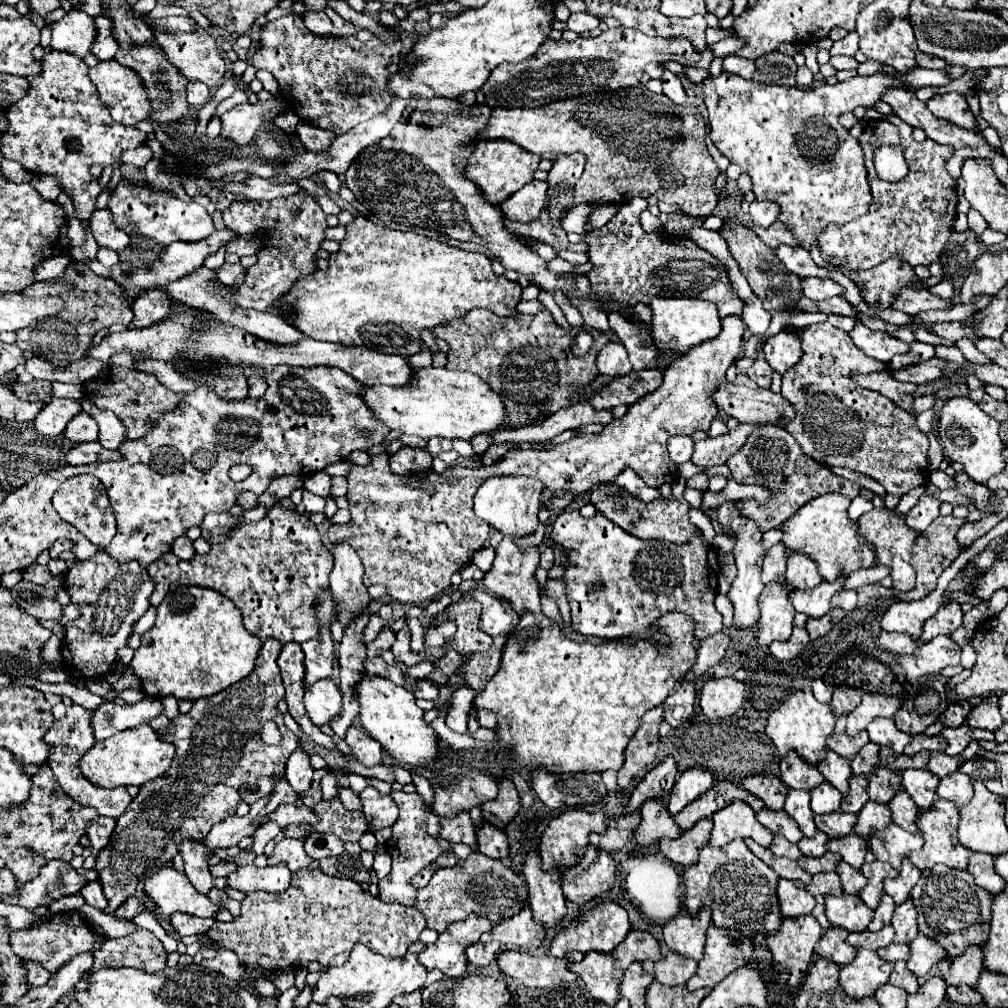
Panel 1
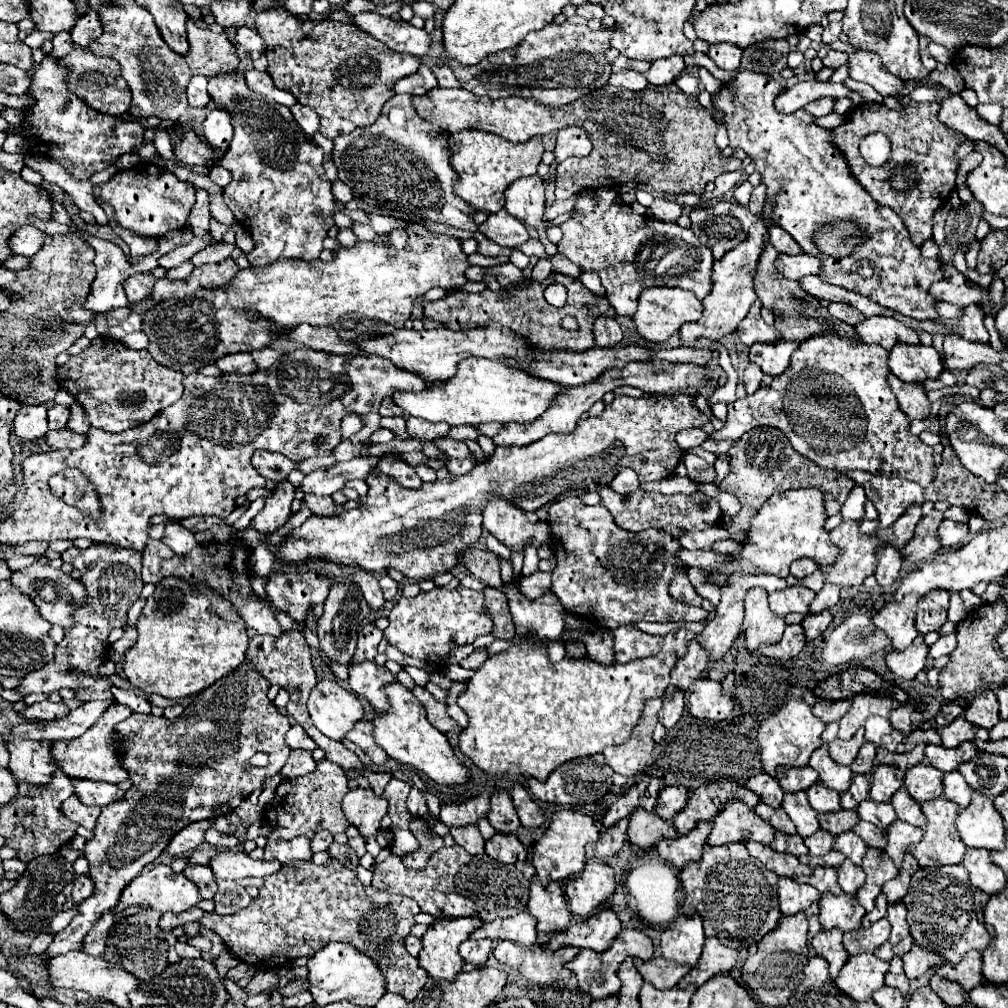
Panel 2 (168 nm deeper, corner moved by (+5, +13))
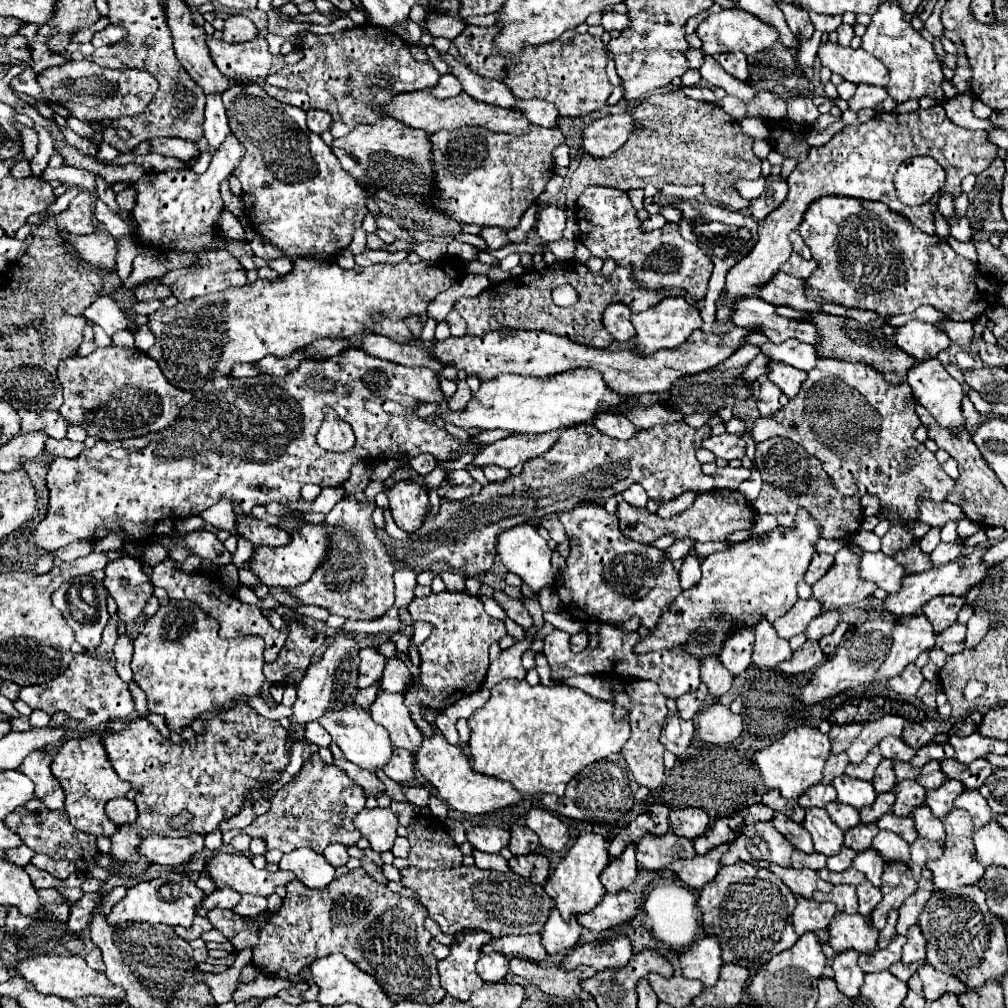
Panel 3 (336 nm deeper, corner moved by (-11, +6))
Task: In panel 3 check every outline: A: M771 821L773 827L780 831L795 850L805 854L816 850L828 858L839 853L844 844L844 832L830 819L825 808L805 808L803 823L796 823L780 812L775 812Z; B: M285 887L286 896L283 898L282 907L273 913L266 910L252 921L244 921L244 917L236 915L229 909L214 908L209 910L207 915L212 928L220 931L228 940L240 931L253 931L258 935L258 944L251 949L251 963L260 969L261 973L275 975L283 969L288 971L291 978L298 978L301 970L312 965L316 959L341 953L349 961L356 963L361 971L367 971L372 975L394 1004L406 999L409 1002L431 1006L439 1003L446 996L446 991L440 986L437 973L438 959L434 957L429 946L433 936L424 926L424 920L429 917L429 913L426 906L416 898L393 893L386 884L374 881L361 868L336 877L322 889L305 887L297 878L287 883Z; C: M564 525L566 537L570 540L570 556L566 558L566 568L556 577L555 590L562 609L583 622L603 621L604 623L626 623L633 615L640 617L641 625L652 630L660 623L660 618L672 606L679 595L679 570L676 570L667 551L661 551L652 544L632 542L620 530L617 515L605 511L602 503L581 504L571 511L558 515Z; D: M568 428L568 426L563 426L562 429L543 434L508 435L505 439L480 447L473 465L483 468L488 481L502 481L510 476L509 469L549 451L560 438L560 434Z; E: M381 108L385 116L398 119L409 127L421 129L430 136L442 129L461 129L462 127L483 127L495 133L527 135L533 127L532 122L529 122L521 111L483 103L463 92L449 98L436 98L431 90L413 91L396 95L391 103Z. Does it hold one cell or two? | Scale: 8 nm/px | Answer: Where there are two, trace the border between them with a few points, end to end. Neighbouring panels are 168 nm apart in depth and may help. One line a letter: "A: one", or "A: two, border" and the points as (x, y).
A: two, border (803, 823), (810, 836), (814, 850)
B: one
C: one
D: two, border (483, 468), (487, 464), (497, 464), (508, 469)
E: one

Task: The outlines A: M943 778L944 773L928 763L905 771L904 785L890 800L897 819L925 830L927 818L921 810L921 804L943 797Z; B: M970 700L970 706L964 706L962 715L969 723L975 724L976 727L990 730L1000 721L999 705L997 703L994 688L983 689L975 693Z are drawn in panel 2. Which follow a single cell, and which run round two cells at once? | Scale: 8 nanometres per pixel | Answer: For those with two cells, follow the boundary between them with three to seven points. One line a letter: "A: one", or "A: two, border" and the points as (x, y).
A: two, border (904, 784), (907, 792), (920, 805)
B: one

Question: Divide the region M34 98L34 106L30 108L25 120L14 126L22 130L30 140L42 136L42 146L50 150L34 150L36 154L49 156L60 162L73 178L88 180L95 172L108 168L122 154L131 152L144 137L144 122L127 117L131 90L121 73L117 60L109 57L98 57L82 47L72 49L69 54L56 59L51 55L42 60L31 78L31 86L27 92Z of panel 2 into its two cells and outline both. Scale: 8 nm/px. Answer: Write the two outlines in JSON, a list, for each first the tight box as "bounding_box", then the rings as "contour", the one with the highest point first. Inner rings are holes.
[{"bounding_box":[57,47,131,116],"contour":[[[80,47],[72,49],[69,54],[58,58],[57,61],[67,68],[65,80],[67,90],[76,95],[86,106],[110,116],[121,116],[127,113],[131,101],[131,90],[122,76],[121,66],[117,60],[106,56],[98,57]]]},{"bounding_box":[14,55,146,180],"contour":[[[51,55],[39,63],[27,92],[34,98],[34,106],[26,111],[25,120],[14,128],[22,130],[30,140],[42,136],[42,146],[50,150],[34,150],[36,154],[60,162],[73,178],[88,180],[95,172],[108,168],[119,156],[141,144],[146,127],[144,122],[131,119],[126,114],[110,116],[86,106],[67,90],[66,73],[67,68]]]}]

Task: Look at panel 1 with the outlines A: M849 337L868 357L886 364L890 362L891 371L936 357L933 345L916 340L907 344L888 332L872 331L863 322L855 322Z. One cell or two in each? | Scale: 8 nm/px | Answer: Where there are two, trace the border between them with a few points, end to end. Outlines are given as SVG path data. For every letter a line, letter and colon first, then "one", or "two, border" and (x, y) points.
A: two, border (909, 344), (905, 352), (896, 354), (890, 359), (890, 362)

